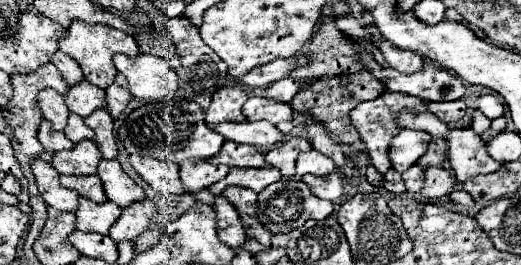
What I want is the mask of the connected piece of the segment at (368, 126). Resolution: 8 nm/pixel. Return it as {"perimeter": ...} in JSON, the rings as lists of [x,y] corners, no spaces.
{"perimeter":[[[383,92],[375,100],[361,102],[351,112],[351,122],[357,128],[361,140],[365,142],[365,150],[371,156],[371,164],[375,166],[375,170],[379,174],[385,174],[391,168],[391,162],[389,162],[389,156],[387,156],[387,148],[389,148],[389,142],[393,140],[393,136],[399,132],[399,128],[395,126],[395,114],[401,112],[401,110],[405,110],[405,108],[409,108],[409,110],[427,110],[427,104],[421,102],[419,98],[407,96],[407,94],[401,94],[401,92],[393,92],[393,94],[391,92]]]}

